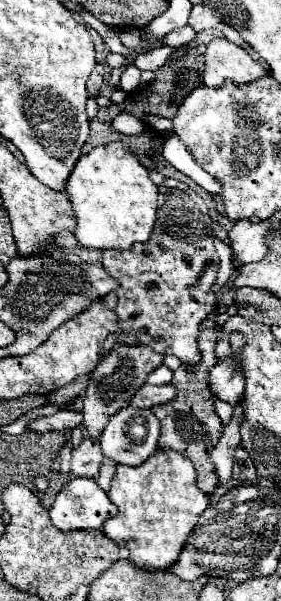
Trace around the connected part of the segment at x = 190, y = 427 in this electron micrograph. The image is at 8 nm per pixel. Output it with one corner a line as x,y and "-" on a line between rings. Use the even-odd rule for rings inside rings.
215,312
215,314
209,314
207,320
203,320
203,328
199,332
201,360
199,360
199,368
195,368
195,376
187,376
187,368
179,366
173,374
173,380
171,380
171,384
177,390
177,398
173,402
159,404
159,406
151,408
153,414
161,422
159,446
161,448
171,448
171,450
187,456
195,464
197,486
207,494
213,494
219,486
219,480
215,480
215,468
209,460
209,450
219,442
219,436
223,434
223,424
221,424
219,416
215,414
215,406
213,406
215,394
207,386
207,372
217,362
215,340
219,340
219,336
221,336
221,330
217,326
217,312

